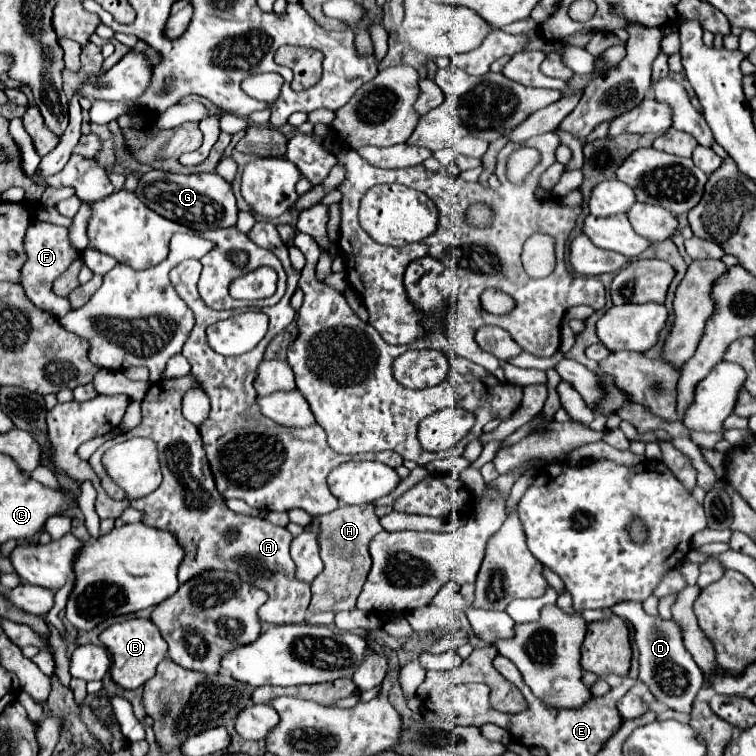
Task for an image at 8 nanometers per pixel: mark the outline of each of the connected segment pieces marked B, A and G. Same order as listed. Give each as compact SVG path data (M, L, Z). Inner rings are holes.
M128 619L122 623L114 623L106 631L100 633L102 645L112 655L110 675L112 681L124 689L138 689L142 687L156 671L156 665L166 657L168 645L160 635L160 629L150 619Z
M192 375L176 377L176 379L162 379L156 385L150 385L146 397L142 399L142 423L122 433L102 447L90 457L90 465L102 481L104 491L112 499L124 499L124 491L114 485L114 481L104 473L102 467L102 453L116 443L128 441L132 437L148 437L156 443L160 453L160 465L164 481L162 485L140 501L132 501L130 507L144 513L142 523L148 527L156 527L162 531L172 533L180 547L184 549L184 561L178 567L178 581L186 583L188 579L200 575L204 569L228 569L238 573L240 577L252 581L252 585L264 589L270 597L260 607L258 617L262 621L274 625L286 623L304 623L306 609L310 605L310 585L298 583L294 579L294 561L290 557L290 543L292 535L284 527L276 527L262 517L246 517L230 511L220 497L214 477L202 447L202 437L198 429L184 419L182 415L182 397L188 389L202 387ZM198 513L198 515L194 515ZM216 547L216 551L212 551Z
M152 169L140 177L136 189L140 201L144 201L158 215L186 225L198 233L210 229L228 229L236 225L236 197L232 193L232 185L224 181L218 173L194 173L194 175L176 175Z

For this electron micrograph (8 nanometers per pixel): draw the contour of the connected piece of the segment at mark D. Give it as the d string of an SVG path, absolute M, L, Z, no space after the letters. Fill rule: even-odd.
M632 601L614 605L612 611L614 611L614 615L628 619L636 629L636 645L640 651L638 679L642 683L646 683L650 693L658 701L662 701L666 707L670 707L674 711L690 713L692 701L694 701L698 689L702 687L704 673L700 671L700 667L694 663L692 655L684 647L680 623L674 619L662 619L660 615L652 617L642 609L642 603L632 603Z

